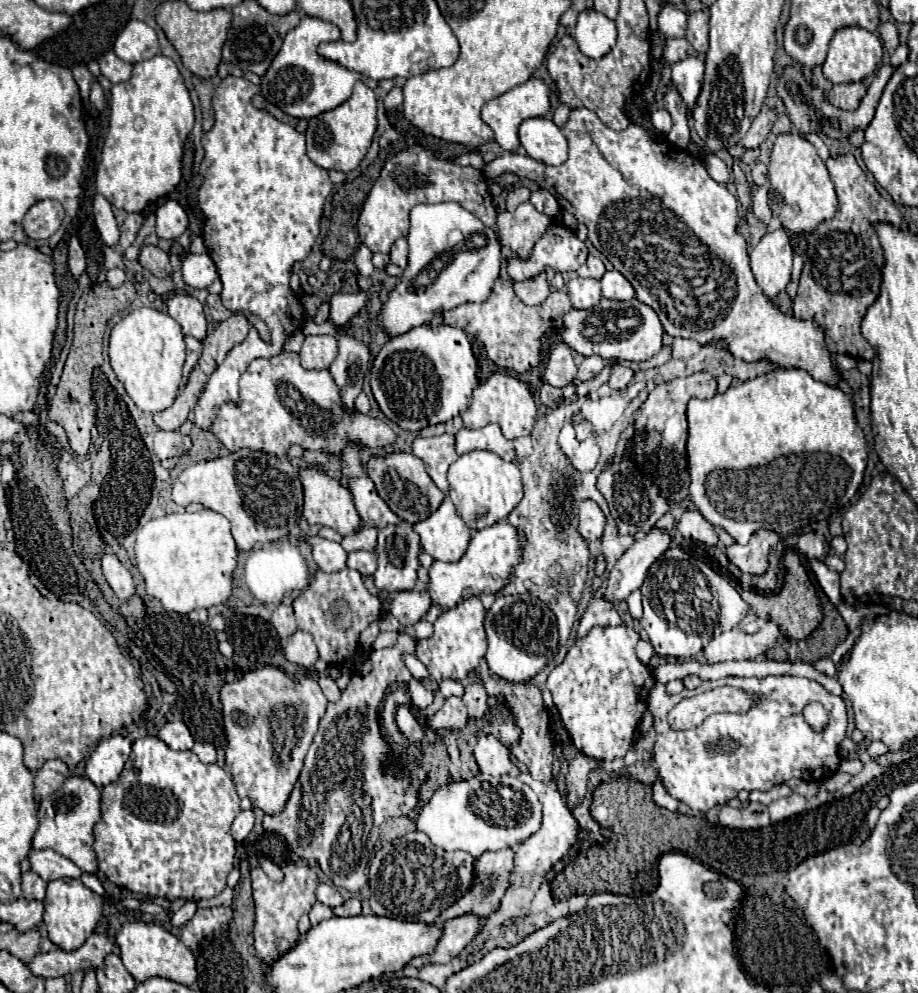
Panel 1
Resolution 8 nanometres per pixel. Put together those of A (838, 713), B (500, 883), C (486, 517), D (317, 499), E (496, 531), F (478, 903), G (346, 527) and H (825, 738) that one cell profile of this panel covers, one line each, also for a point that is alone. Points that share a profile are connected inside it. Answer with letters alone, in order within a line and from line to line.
A H
B F
C
D G
E

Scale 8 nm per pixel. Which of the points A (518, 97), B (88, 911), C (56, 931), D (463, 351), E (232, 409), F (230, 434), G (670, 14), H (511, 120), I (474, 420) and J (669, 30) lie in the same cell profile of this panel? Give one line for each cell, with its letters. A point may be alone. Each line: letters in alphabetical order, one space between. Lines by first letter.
A H
B C
D
E F
G J
I

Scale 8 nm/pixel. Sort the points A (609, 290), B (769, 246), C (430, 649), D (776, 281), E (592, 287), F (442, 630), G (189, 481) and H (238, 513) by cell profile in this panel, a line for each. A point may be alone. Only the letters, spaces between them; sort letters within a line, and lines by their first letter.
A
B D
C F
E
G H

